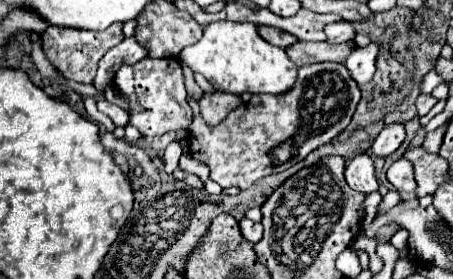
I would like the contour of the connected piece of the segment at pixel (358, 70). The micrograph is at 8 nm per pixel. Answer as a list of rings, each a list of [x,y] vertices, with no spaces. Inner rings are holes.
[[[372,41],[366,47],[356,47],[348,55],[348,71],[356,79],[358,85],[368,83],[376,73],[376,57],[380,51],[380,43]]]

